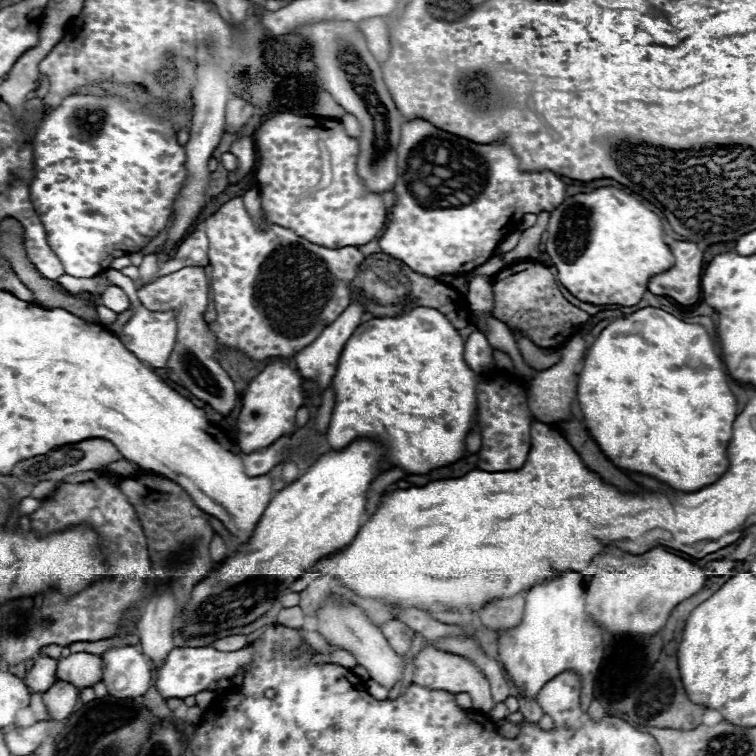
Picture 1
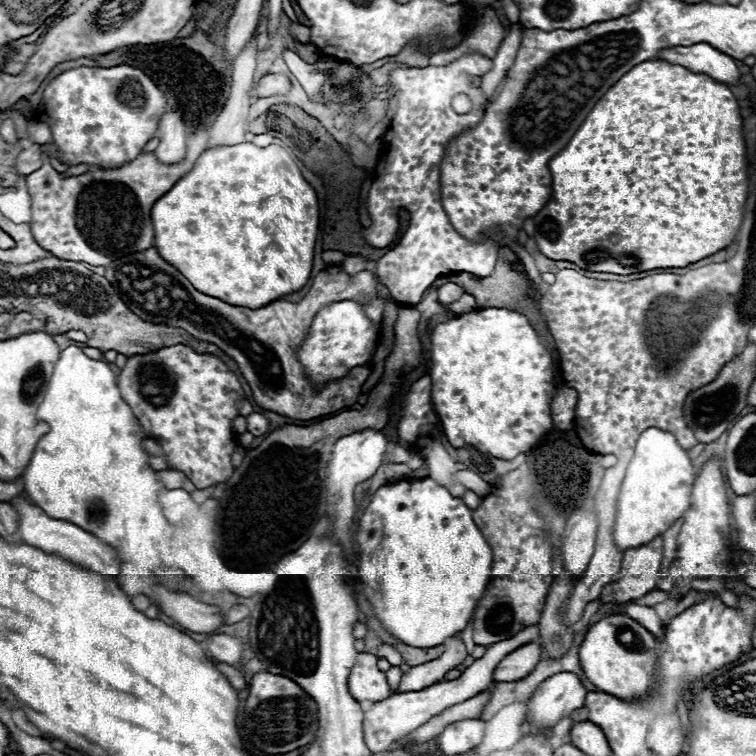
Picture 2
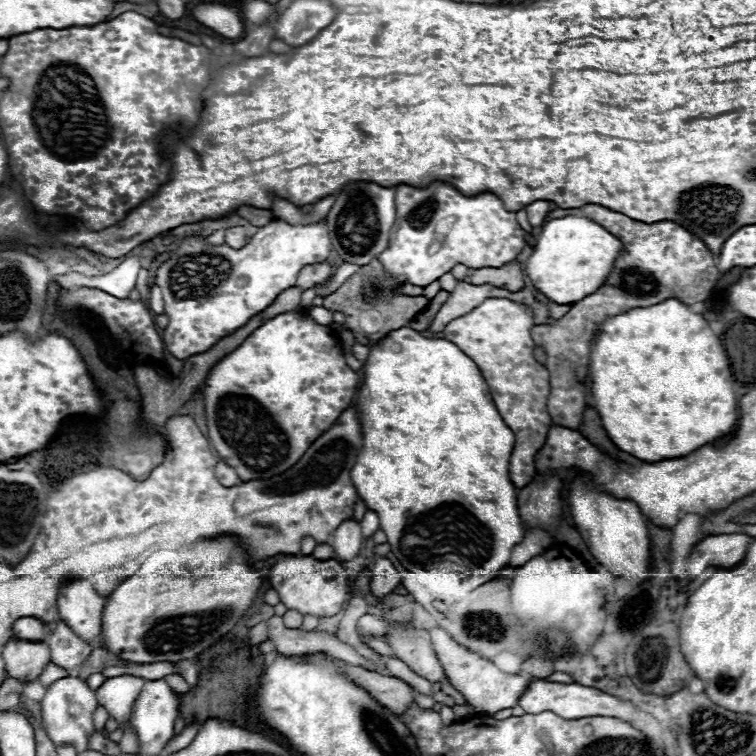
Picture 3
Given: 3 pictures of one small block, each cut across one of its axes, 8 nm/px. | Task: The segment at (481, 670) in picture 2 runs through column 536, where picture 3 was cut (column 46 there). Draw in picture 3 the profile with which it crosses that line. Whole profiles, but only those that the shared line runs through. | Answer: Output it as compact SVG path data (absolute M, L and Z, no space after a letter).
M18 618L18 622L14 622L14 636L20 640L40 642L48 634L50 634L48 626L38 618Z

